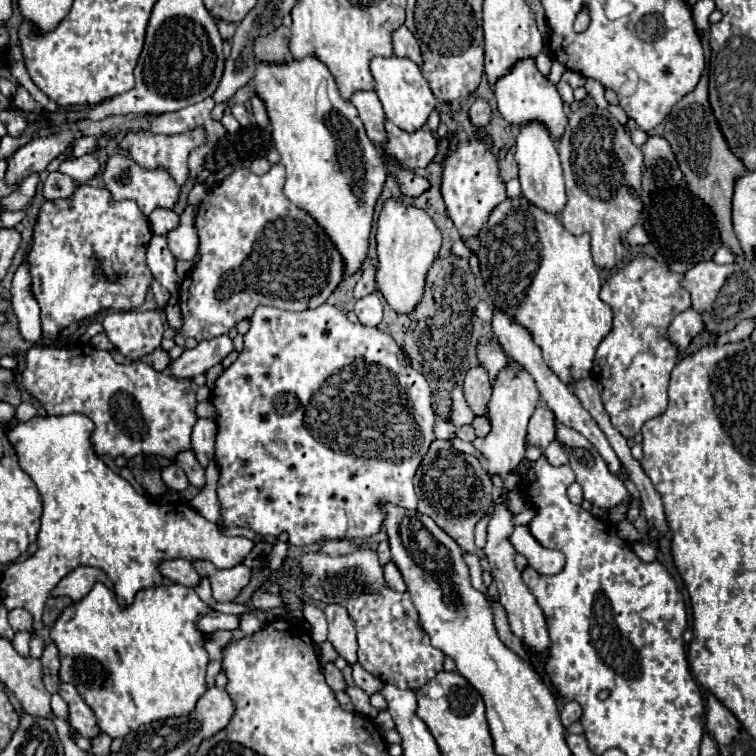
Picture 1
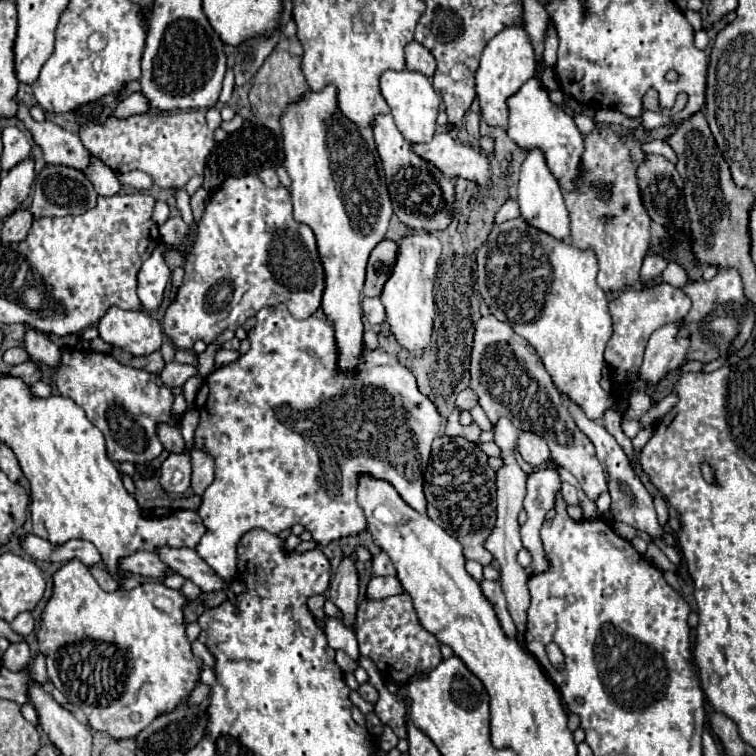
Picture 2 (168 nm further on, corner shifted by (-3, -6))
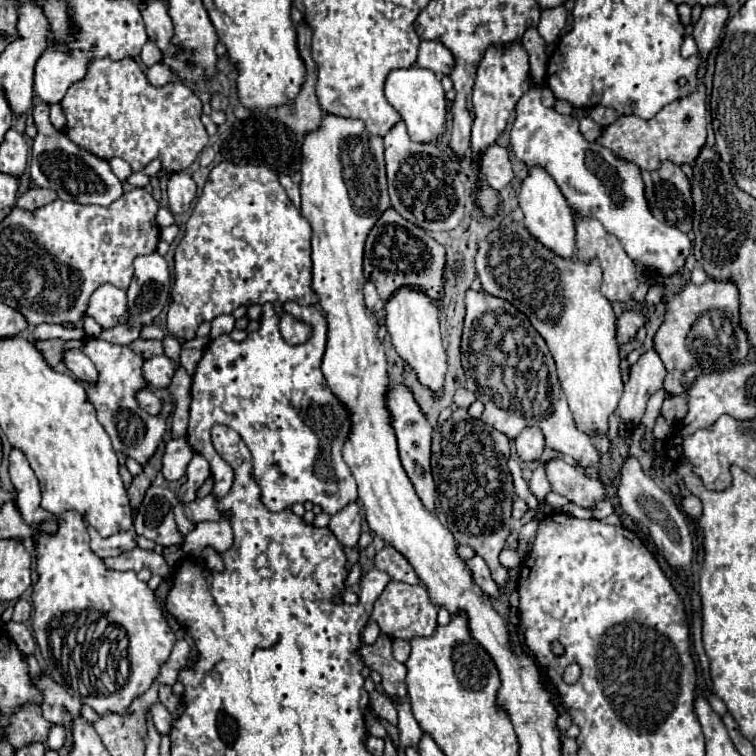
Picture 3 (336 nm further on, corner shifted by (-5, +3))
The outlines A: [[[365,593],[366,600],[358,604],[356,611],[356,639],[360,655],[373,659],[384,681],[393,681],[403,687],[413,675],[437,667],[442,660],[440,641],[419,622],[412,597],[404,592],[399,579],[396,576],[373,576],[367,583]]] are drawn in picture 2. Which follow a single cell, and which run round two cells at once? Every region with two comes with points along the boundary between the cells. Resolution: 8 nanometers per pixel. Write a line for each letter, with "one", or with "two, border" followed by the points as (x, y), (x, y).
A: two, border (403, 592), (380, 599), (366, 600)

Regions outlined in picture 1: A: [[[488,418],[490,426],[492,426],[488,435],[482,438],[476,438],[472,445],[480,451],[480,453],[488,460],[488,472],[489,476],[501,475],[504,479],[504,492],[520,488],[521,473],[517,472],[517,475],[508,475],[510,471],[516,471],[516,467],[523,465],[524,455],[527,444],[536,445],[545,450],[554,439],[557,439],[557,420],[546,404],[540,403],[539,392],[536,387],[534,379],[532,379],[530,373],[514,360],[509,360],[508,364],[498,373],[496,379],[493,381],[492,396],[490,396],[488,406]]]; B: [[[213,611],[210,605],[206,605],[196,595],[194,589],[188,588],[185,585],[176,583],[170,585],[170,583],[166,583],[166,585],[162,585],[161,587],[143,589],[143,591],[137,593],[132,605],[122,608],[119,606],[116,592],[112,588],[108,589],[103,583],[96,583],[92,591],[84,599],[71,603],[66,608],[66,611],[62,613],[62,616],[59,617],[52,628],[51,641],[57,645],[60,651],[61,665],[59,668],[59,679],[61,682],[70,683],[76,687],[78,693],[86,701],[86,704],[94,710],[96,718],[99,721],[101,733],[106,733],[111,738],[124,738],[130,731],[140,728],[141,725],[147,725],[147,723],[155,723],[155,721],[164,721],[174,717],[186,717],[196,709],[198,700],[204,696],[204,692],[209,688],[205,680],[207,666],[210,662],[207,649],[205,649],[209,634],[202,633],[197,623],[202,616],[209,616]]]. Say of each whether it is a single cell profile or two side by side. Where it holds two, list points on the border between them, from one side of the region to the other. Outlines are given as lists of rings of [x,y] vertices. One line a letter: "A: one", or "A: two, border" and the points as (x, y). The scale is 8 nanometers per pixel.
A: two, border (539, 402), (529, 417), (526, 429), (527, 443)
B: one

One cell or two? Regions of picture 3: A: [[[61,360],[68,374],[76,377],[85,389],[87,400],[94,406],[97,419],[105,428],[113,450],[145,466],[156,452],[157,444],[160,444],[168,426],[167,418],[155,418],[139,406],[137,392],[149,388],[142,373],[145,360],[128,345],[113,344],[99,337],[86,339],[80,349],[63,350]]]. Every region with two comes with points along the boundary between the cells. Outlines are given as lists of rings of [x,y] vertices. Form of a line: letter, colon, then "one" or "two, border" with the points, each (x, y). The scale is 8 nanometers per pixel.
A: two, border (80, 349), (93, 364), (97, 377), (93, 381), (79, 380)

